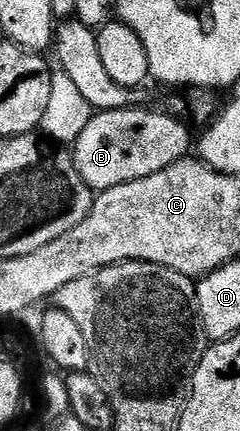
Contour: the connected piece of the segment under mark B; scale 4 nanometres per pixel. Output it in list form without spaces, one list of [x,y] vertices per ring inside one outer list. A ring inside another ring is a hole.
[[[135,107],[107,113],[95,112],[91,116],[88,127],[84,127],[84,131],[80,131],[78,140],[72,145],[74,166],[76,171],[80,171],[88,188],[101,191],[120,187],[124,183],[132,183],[136,179],[144,179],[148,175],[156,175],[156,171],[164,171],[164,167],[183,160],[189,154],[186,153],[189,149],[191,152],[192,137],[190,141],[189,127],[180,118],[173,117],[170,113],[161,113],[158,109],[150,108]]]

